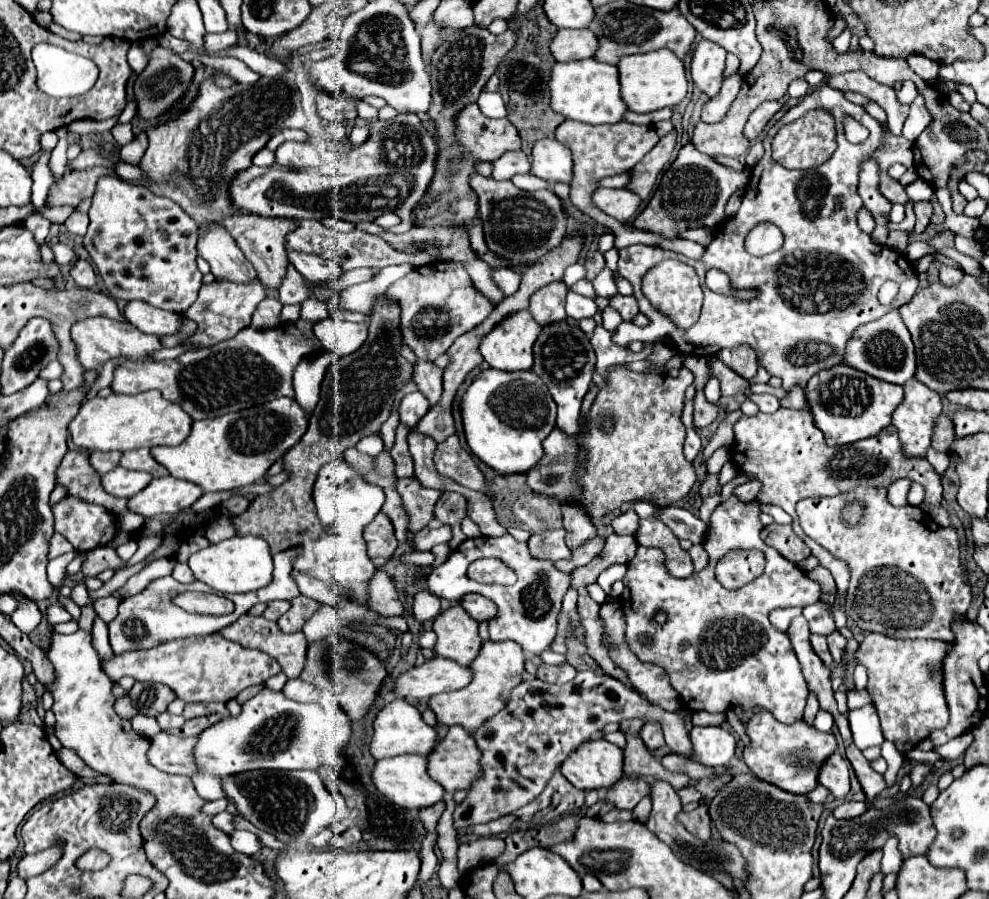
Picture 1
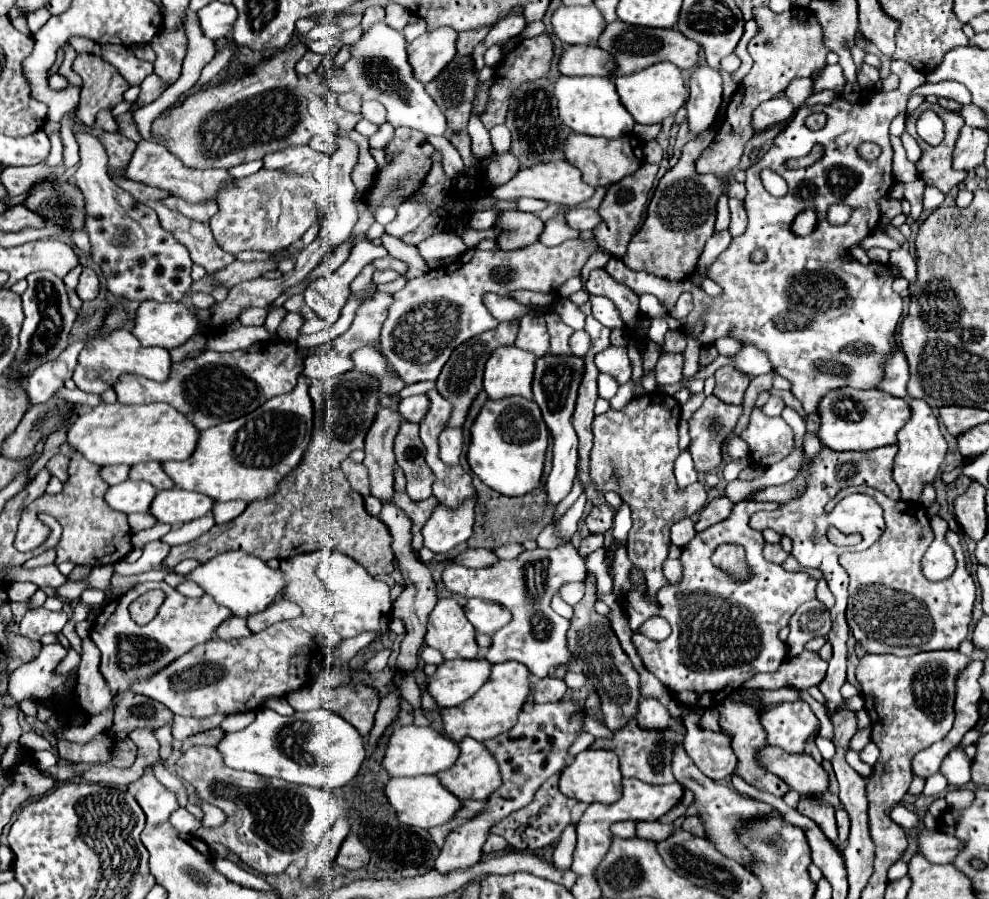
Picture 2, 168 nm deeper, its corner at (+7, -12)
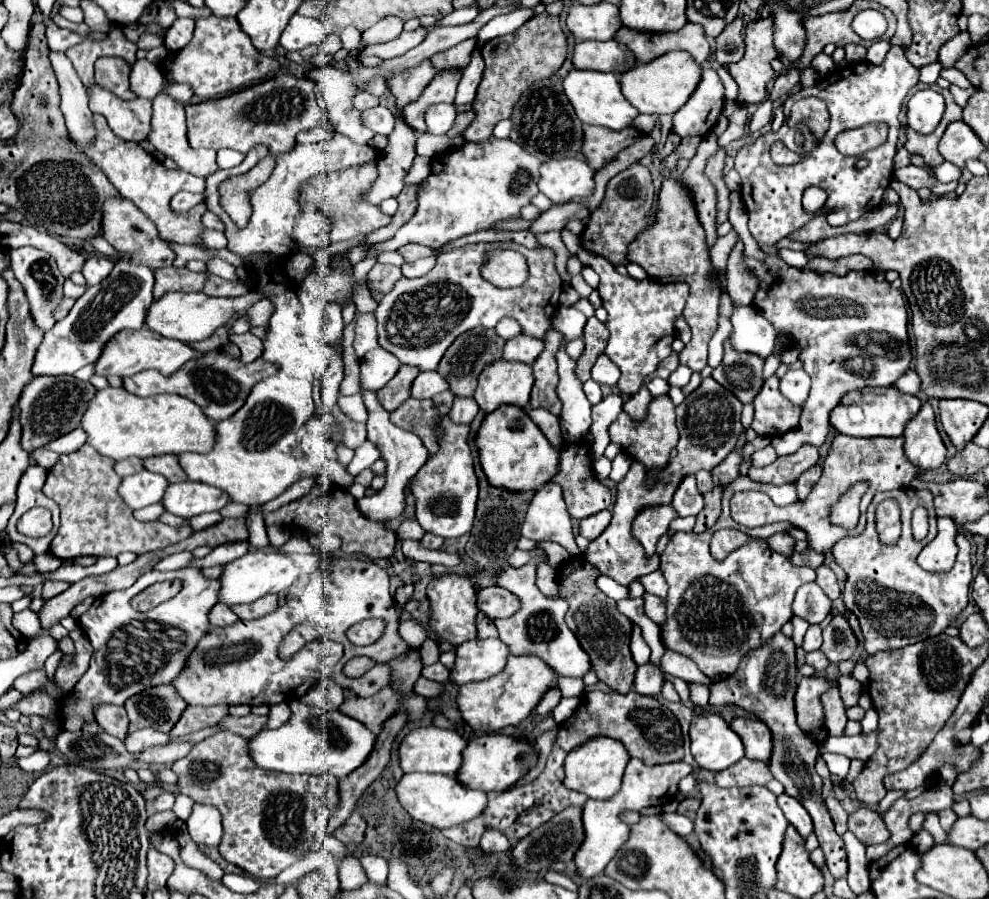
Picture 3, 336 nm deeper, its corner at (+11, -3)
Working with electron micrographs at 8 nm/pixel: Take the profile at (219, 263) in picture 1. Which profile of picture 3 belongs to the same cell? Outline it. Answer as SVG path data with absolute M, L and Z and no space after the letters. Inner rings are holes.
M95 115L95 127L97 127L97 139L91 147L77 145L75 141L70 141L83 153L87 153L91 157L91 161L95 161L95 165L101 167L101 171L107 175L107 179L117 187L117 191L131 199L151 221L155 221L161 237L165 241L171 243L181 243L181 245L203 245L203 213L207 211L207 207L201 203L185 213L177 213L171 209L169 205L169 197L173 197L177 191L193 191L193 193L203 193L205 189L205 179L195 177L191 173L183 173L181 169L167 169L161 161L155 161L151 155L143 153L143 149L139 147L139 143L135 141L123 141L121 137L117 137L105 117Z

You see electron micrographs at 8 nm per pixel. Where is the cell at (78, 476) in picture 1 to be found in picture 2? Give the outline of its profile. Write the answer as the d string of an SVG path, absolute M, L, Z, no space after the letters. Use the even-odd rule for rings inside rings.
M57 454L57 456L49 458L49 462L47 462L45 468L47 468L53 476L57 476L61 482L65 482L65 480L67 480L67 466L69 466L69 456Z

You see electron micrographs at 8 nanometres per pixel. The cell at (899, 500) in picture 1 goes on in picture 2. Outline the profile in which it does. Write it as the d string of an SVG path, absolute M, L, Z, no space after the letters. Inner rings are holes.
M911 400L911 410L913 410L911 420L897 434L899 452L895 456L895 466L893 466L893 478L901 488L901 498L907 502L919 500L923 488L937 480L941 472L941 464L947 454L947 442L939 430L939 422L931 406L921 400Z

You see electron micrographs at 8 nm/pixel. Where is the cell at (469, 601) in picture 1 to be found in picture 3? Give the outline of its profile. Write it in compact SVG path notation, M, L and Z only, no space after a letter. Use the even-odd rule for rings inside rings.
M487 587L477 591L477 609L489 619L503 619L519 609L519 599L513 593L507 593L507 589Z

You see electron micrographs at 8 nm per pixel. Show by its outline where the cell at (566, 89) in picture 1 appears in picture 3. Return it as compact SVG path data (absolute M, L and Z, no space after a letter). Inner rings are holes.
M573 69L563 79L563 89L565 89L565 95L571 101L577 117L587 125L603 125L603 127L619 131L623 127L629 127L631 121L639 115L639 111L635 107L631 107L631 103L623 97L619 81L613 73Z

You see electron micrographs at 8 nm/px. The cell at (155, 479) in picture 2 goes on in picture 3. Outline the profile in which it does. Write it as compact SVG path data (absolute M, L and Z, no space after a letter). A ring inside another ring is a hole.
M177 455L147 457L147 459L143 459L143 467L145 467L147 471L153 471L153 473L163 475L169 483L179 483L179 481L185 481L185 479L187 479L187 475L183 473L183 469L179 469Z

